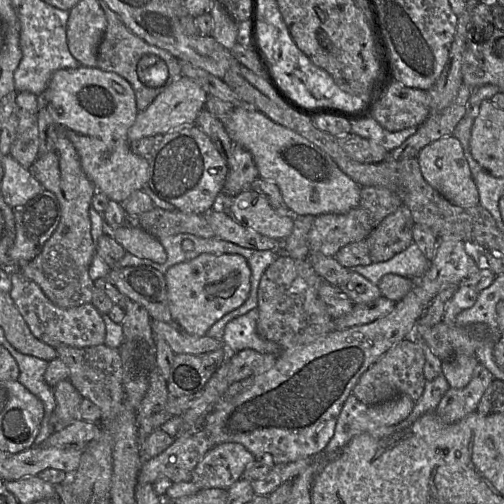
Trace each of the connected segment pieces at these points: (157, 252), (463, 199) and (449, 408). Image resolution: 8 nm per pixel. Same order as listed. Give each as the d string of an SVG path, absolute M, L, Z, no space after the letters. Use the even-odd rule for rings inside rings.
M122 226L109 232L126 252L140 259L160 264L166 262L167 253L161 242L142 227L126 228Z
M453 135L444 136L426 145L417 160L424 179L451 204L459 207L479 205L479 193L460 141Z
M477 364L468 385L460 389L449 387L434 412L446 424L462 420L476 411L482 395L494 379L485 366Z

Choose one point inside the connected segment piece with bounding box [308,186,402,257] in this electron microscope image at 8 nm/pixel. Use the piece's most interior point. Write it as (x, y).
(330, 232)

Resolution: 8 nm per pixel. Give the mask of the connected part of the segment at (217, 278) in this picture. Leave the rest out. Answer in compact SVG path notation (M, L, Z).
M203 253L196 258L172 266L165 279L173 322L195 336L206 336L209 329L223 316L238 309L247 300L251 289L251 270L246 259L239 254L215 255Z

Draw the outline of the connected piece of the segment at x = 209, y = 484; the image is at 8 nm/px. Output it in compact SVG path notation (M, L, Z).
M241 444L216 445L197 464L191 482L199 490L228 489L243 477L246 468L255 460L258 459Z

